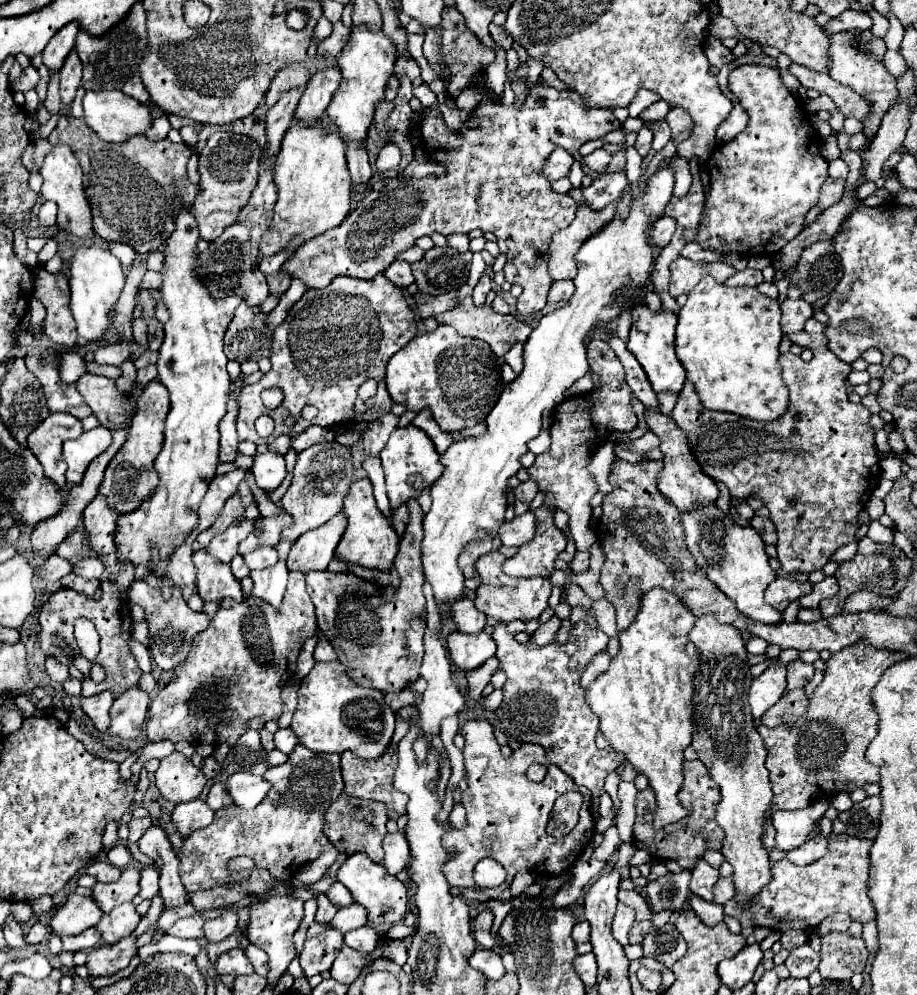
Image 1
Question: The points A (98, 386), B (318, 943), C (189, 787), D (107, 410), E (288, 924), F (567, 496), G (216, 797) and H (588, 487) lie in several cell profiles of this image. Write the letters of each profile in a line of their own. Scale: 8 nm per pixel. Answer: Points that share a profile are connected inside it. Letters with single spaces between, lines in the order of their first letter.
A D
B
C
E
F H
G

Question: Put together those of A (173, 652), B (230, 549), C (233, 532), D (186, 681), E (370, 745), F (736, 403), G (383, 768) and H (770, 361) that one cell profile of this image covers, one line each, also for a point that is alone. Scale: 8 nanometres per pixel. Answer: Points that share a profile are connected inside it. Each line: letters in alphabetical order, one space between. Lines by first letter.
A
B C
D
E
F H
G

